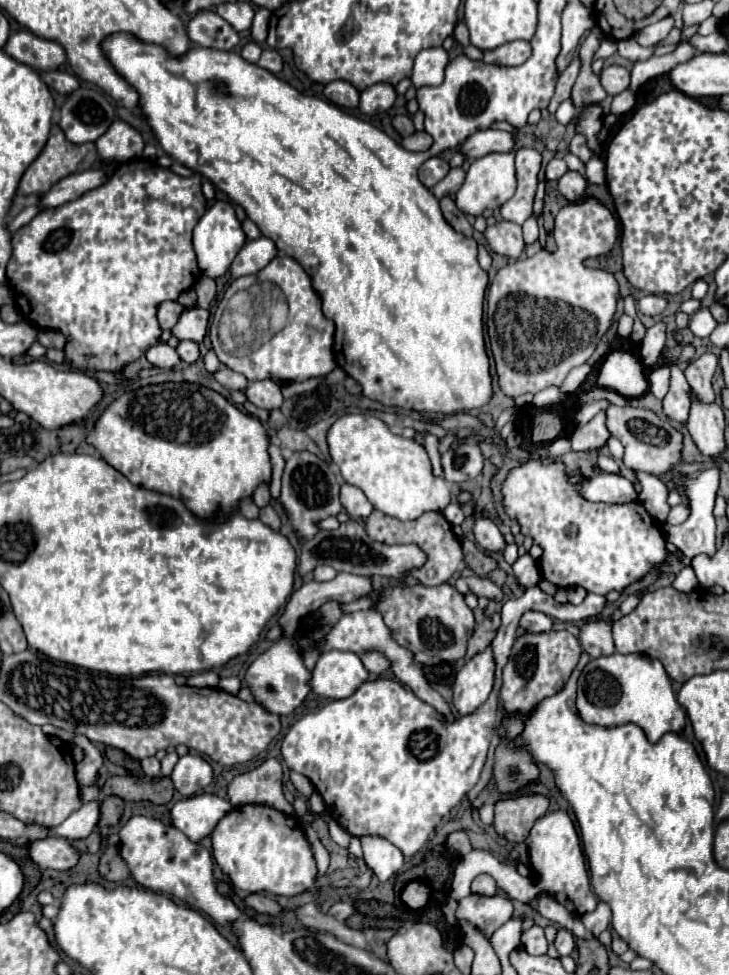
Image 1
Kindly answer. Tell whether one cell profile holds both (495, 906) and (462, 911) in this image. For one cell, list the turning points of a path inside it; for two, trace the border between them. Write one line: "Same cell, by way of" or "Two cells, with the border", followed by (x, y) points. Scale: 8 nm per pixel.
Same cell, by way of (480, 911)

